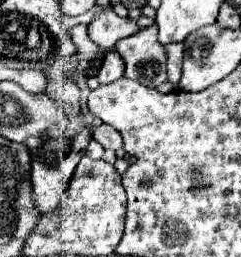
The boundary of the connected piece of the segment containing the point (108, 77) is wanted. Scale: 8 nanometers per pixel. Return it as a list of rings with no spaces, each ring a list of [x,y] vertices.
[[[117,50],[107,52],[105,58],[103,58],[103,64],[101,64],[101,70],[97,74],[99,82],[101,84],[111,84],[111,82],[119,80],[123,74],[125,74],[125,62],[123,62],[121,54]]]

